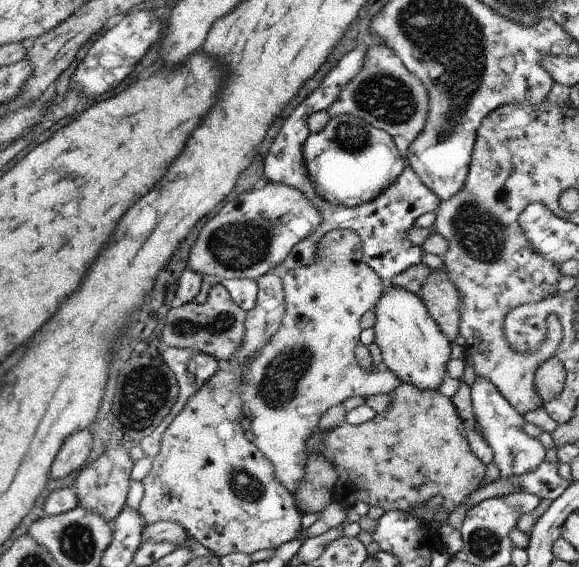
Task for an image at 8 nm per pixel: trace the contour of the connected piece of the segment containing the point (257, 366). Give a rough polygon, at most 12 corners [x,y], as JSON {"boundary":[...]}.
{"boundary":[[328,231],[282,279],[286,313],[244,366],[243,417],[293,495],[306,439],[366,372],[359,319],[384,290],[363,239]]}

